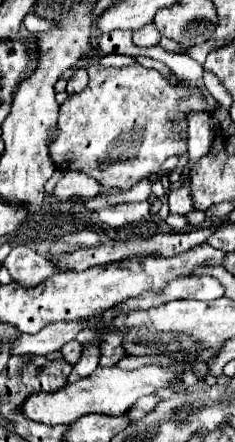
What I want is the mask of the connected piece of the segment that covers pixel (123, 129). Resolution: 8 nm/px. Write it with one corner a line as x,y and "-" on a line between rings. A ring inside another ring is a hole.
90,64
88,66
88,74
90,74
90,82
88,86
80,92
80,94
72,94
62,106
60,106
60,116
58,116
58,134
54,136
54,142
50,142
50,156
52,156
52,162
56,164
56,168
60,170
74,170
74,172
84,172
86,176
90,176
92,180
96,180
100,186
102,186
102,192
100,194
108,194
110,190
118,188
118,190
130,190
134,184
138,184
142,178
150,176
150,174
156,174
162,166
162,162
166,158
170,158
172,154
178,154
182,156
186,152
186,118
184,114
188,110
204,110
206,104
204,104
204,98
202,94
196,90
196,88
186,88
186,86
172,86
158,70
152,70
152,68
144,68
140,64
134,64
134,66
126,66
126,68
106,68
102,64

